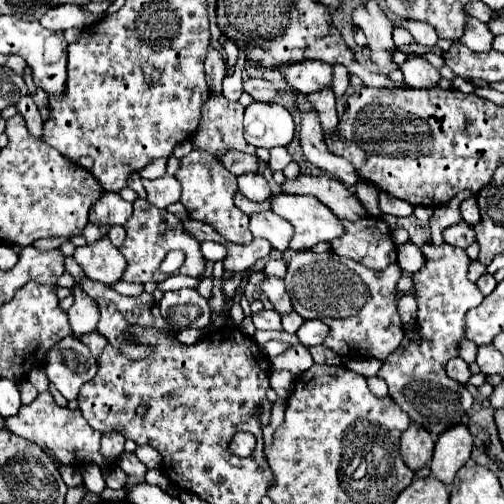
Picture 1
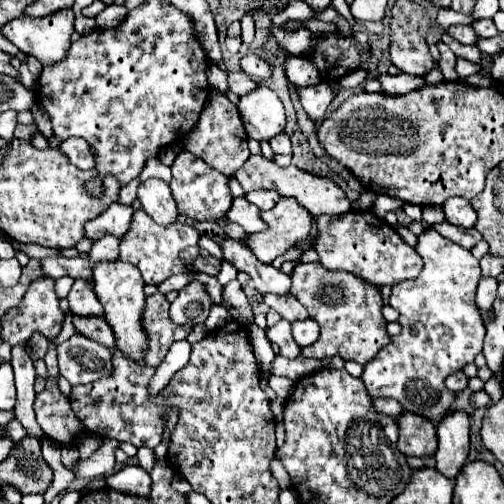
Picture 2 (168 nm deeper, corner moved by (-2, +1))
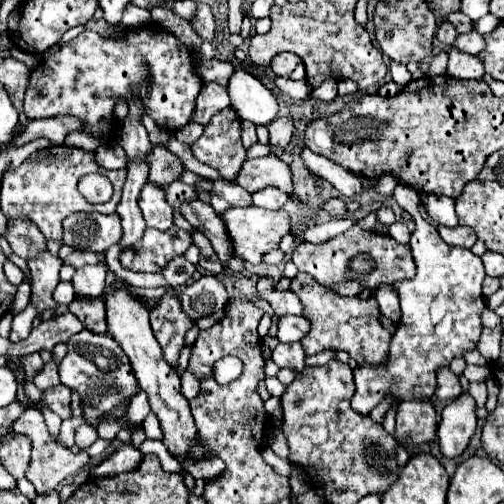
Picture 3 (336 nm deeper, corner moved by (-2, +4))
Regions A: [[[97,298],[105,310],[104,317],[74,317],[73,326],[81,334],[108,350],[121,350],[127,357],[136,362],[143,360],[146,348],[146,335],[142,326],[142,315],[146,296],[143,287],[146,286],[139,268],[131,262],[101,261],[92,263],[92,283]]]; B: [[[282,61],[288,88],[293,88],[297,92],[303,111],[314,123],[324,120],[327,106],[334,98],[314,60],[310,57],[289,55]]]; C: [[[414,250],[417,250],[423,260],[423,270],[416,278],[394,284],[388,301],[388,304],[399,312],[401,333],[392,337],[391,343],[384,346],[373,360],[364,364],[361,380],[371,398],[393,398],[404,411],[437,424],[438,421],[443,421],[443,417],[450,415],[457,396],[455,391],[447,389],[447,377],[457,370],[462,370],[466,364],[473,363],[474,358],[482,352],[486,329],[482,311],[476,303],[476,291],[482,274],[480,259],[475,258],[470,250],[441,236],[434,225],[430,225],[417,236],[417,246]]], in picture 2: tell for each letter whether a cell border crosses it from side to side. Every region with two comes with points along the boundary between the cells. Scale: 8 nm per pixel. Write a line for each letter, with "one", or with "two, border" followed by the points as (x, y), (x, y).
A: two, border (104, 317), (114, 334), (116, 346)
B: two, border (287, 77), (291, 82), (300, 86), (317, 85), (324, 80)
C: one

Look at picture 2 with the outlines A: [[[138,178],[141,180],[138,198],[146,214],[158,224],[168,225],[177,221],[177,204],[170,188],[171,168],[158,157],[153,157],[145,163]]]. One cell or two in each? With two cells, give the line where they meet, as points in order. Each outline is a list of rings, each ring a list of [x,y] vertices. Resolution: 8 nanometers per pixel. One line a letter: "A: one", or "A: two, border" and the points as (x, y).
A: two, border (141, 183), (149, 177), (163, 179), (169, 183)

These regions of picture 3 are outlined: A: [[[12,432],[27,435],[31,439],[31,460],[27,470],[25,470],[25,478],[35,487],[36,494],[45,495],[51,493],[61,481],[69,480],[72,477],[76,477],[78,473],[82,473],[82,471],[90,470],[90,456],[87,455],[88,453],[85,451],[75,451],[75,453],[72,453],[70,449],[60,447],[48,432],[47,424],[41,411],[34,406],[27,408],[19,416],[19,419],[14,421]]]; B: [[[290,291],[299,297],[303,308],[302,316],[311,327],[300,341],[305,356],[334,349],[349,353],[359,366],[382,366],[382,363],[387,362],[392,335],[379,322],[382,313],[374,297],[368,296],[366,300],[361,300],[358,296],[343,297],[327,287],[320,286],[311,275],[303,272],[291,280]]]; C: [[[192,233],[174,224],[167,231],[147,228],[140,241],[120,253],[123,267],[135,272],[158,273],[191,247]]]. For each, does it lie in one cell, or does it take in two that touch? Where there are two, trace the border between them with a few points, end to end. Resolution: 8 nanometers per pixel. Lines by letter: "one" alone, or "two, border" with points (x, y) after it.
A: one
B: one
C: one

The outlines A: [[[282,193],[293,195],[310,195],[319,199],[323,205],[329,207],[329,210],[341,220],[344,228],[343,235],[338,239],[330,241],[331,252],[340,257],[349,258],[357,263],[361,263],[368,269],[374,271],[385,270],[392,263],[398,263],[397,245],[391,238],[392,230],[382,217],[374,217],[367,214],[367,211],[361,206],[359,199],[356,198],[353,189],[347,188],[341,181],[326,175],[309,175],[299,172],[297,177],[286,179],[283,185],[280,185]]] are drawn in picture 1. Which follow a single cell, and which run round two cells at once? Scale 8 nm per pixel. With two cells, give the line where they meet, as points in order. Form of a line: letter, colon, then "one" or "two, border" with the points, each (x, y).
A: two, border (368, 215), (354, 220), (344, 218), (341, 220)

